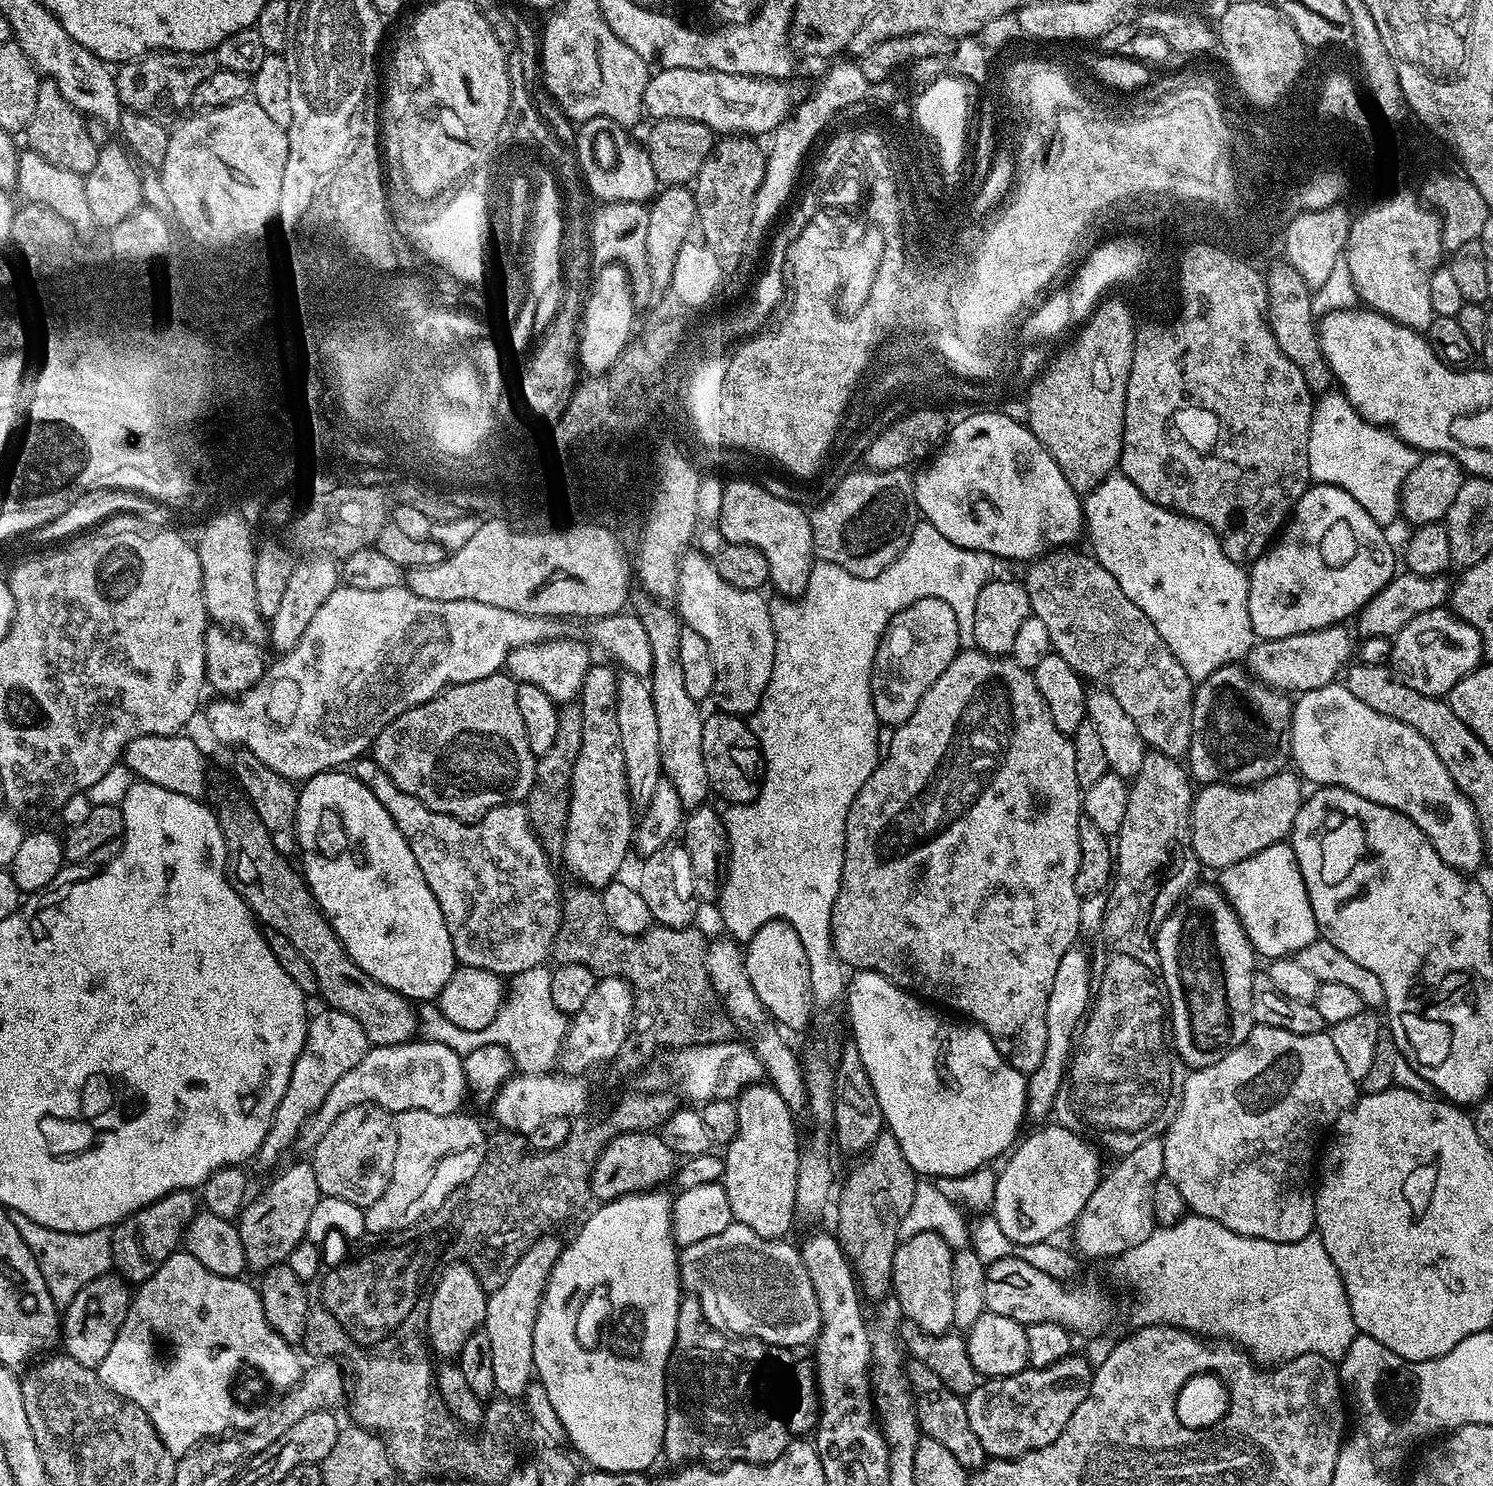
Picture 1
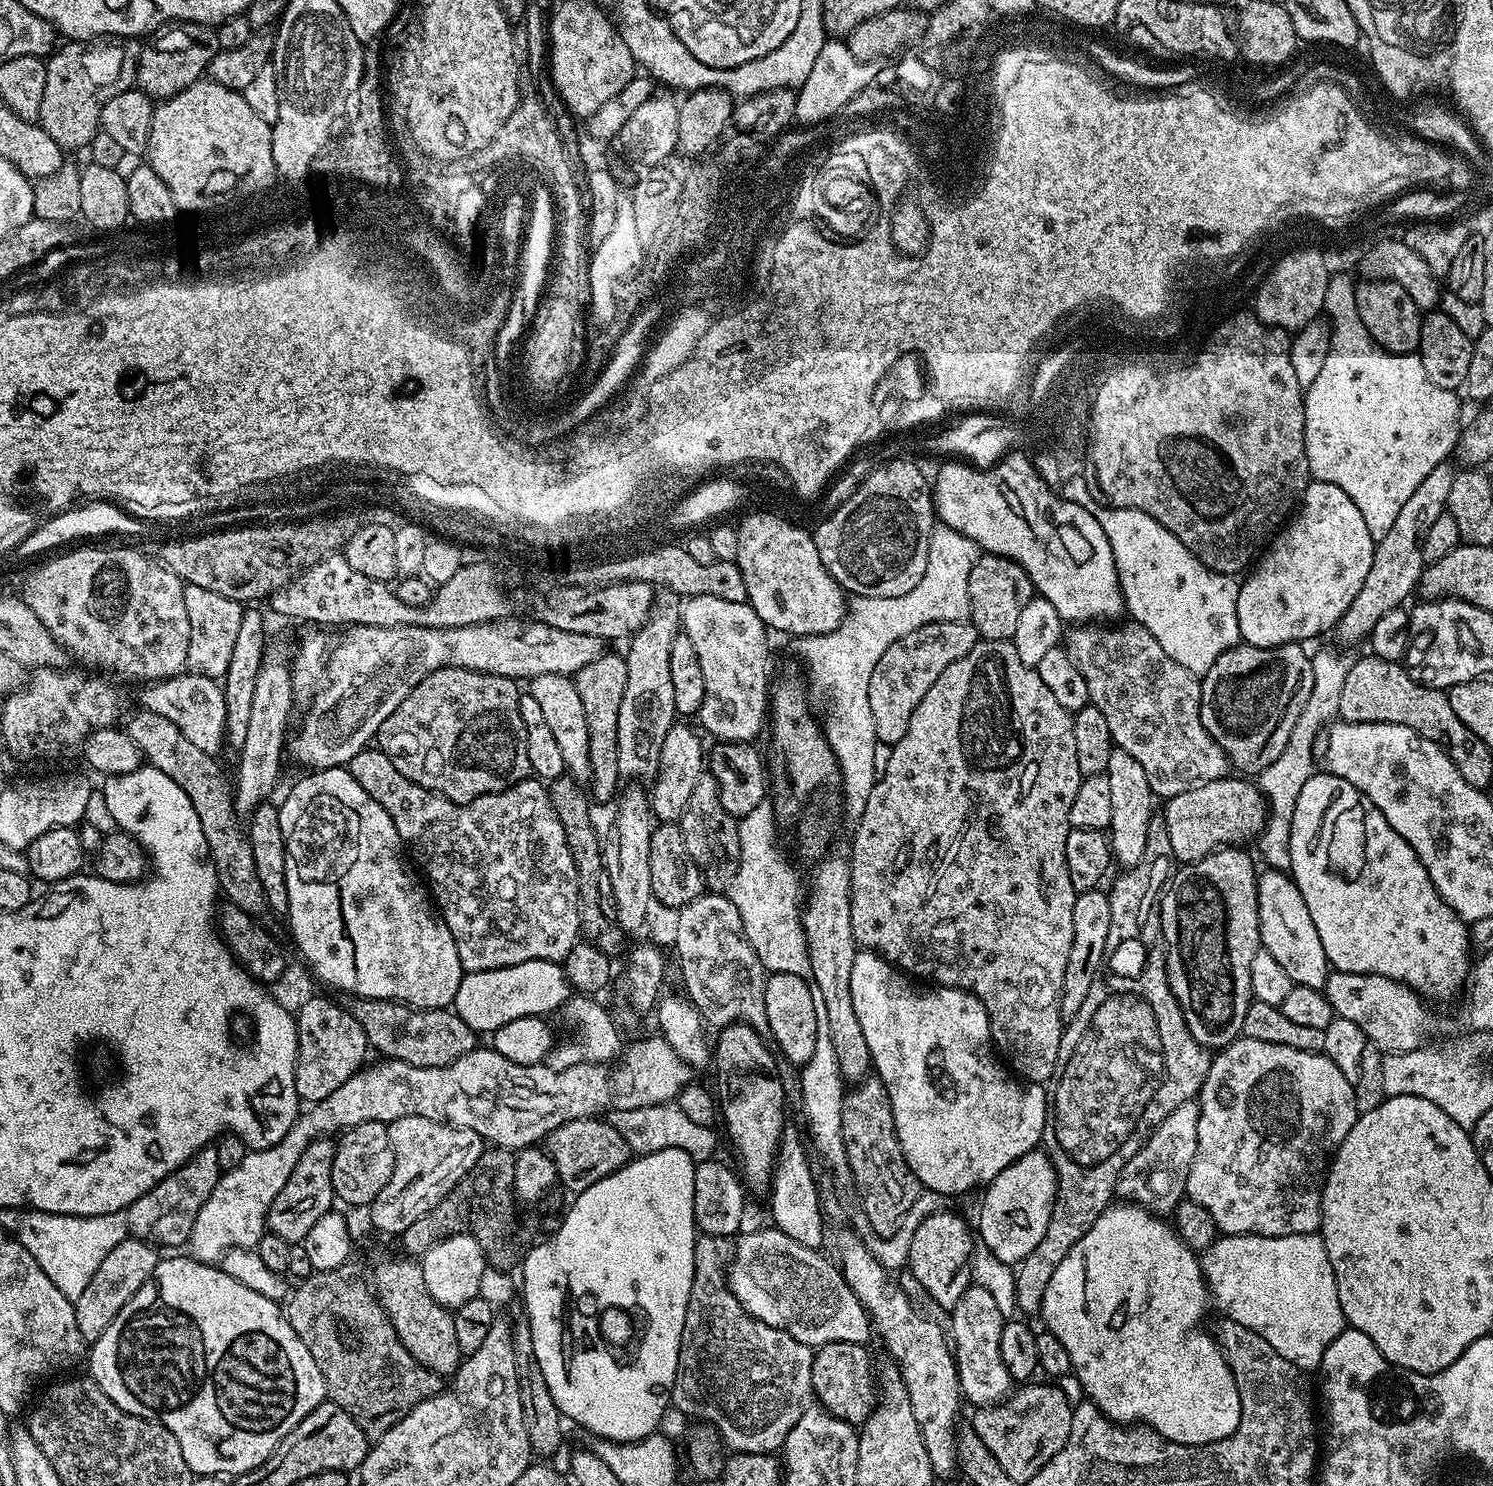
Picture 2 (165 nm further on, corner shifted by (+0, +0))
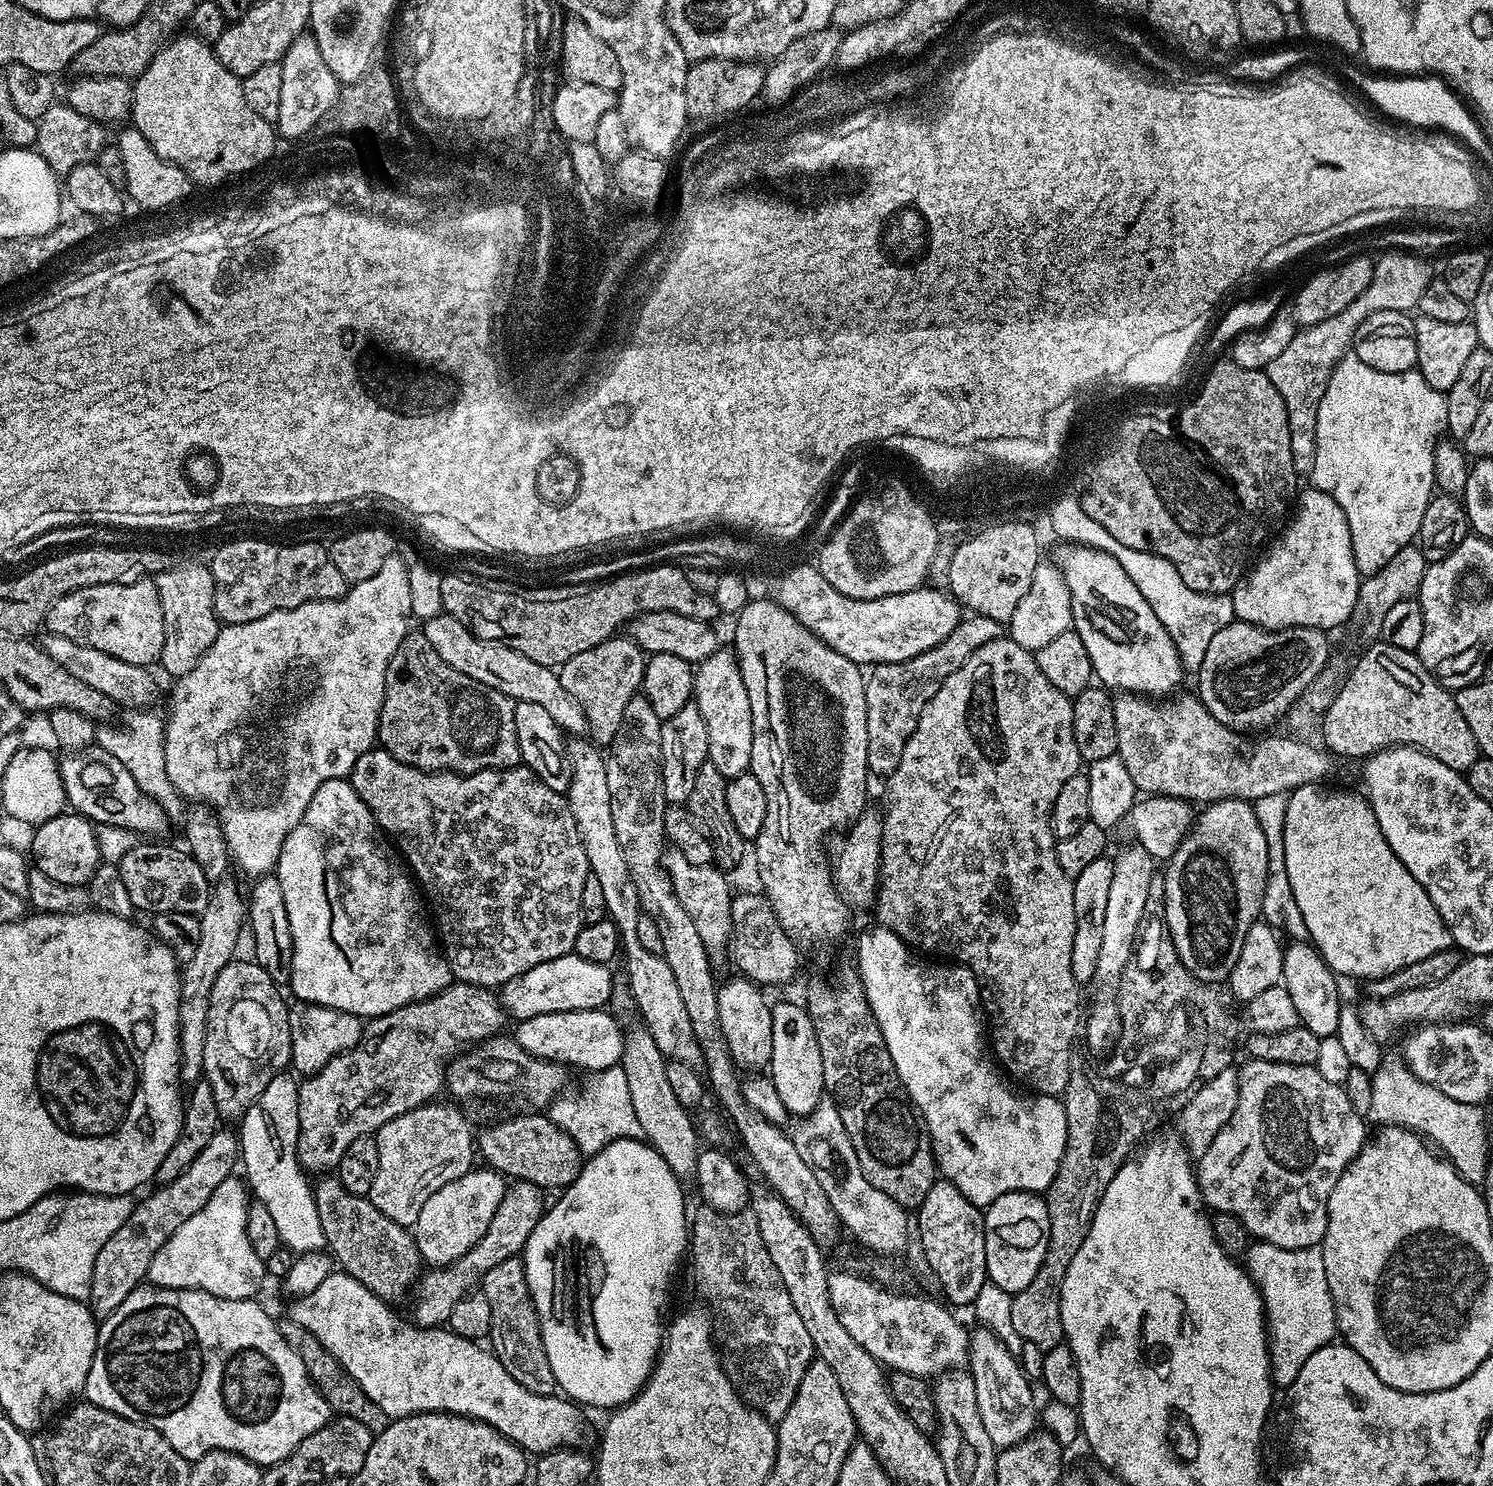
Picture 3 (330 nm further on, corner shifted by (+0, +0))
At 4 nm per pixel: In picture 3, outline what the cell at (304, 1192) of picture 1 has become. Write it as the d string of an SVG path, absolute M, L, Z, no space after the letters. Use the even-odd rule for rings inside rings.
M459 982L449 984L437 996L407 1004L381 1016L371 1017L364 1024L364 1035L353 1048L338 1054L330 1063L322 1066L322 1070L299 1081L300 1133L296 1157L300 1160L301 1168L308 1174L331 1173L339 1169L342 1154L346 1154L350 1142L375 1134L382 1126L386 1126L386 1122L398 1118L398 1114L406 1114L435 1101L439 1097L436 1095L439 1094L440 1088L442 1092L445 1087L444 1074L448 1065L469 1046L479 1046L493 1036L503 1033L504 1018L506 1019L505 1008L493 989Z

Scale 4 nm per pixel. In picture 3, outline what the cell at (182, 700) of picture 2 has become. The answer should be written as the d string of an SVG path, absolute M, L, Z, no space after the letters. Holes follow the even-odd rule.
M48 634L45 637L45 640L42 640L44 652L50 654L50 658L54 658L54 662L62 666L62 670L67 670L70 674L74 674L74 678L86 682L86 686L94 686L94 690L106 694L106 698L110 698L117 705L151 705L148 703L156 692L156 680L148 673L151 671L145 665L122 662L122 658L114 658L102 650L94 650L90 646L79 644L65 636Z

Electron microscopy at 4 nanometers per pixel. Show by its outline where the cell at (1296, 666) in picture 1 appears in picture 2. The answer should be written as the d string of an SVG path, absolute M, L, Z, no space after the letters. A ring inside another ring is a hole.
M1444 461L1434 468L1422 480L1421 485L1410 494L1409 501L1402 506L1396 521L1390 526L1389 533L1378 540L1375 545L1374 558L1371 559L1370 571L1359 591L1347 607L1336 627L1336 634L1346 642L1363 641L1372 632L1374 624L1387 611L1401 607L1404 601L1416 589L1425 563L1422 558L1421 542L1430 530L1430 525L1447 511L1450 487L1453 486L1455 467Z

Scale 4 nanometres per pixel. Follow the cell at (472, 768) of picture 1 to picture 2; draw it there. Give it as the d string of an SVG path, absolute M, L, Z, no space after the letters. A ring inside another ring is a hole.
M439 668L434 670L432 674L426 674L426 678L422 678L422 682L418 682L410 690L410 694L406 694L406 700L398 706L398 710L394 710L394 714L390 714L390 718L386 718L386 722L382 722L382 726L376 731L375 743L380 751L386 754L386 758L390 758L390 762L394 762L394 767L398 769L398 774L402 774L402 778L410 778L410 782L414 782L431 792L442 794L456 804L468 804L474 798L487 792L506 790L532 776L530 754L526 754L526 726L522 726L522 714L520 713L522 692L521 689L516 689L516 684L517 681L511 676L495 676L489 672L475 672L469 668Z

